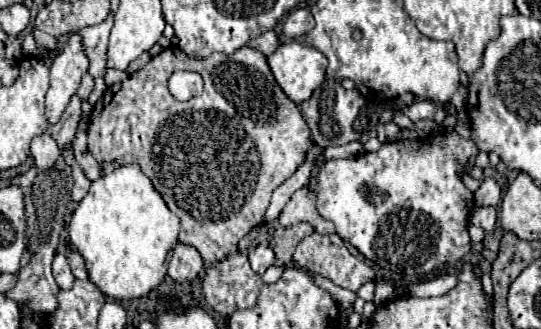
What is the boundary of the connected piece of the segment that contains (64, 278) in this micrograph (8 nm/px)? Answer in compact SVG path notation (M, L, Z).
M56 254L56 256L54 256L54 262L52 262L52 272L54 272L56 284L58 284L62 290L72 288L74 276L72 276L72 272L70 272L70 266L68 266L66 256L62 256L62 254Z

